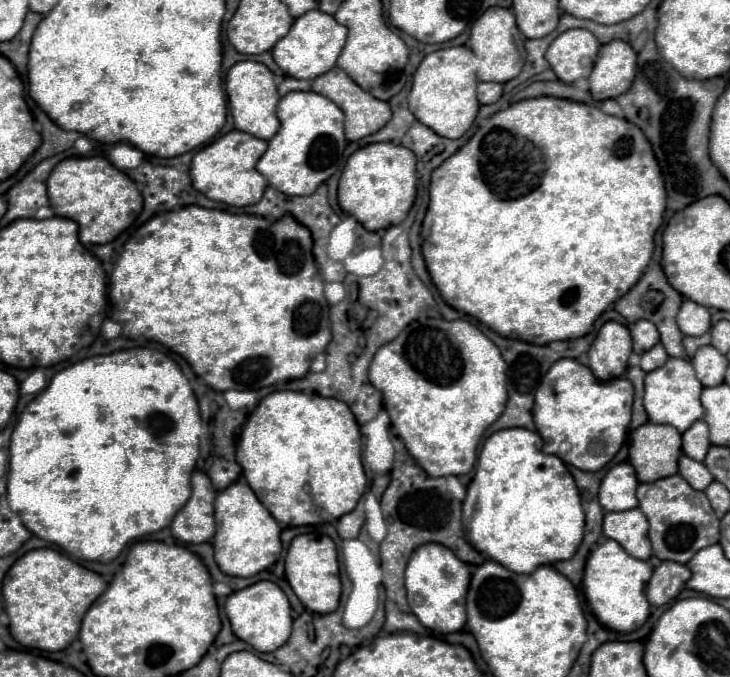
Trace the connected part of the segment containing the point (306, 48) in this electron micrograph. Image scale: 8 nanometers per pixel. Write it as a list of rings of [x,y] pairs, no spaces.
[[[310,11],[304,13],[302,17],[298,17],[292,25],[292,29],[288,31],[286,37],[282,37],[274,47],[272,47],[272,55],[274,61],[278,63],[278,67],[294,77],[294,79],[314,79],[320,77],[322,73],[330,71],[336,65],[336,59],[346,43],[346,33],[348,29],[340,23],[336,23],[336,19],[328,13],[322,11]]]

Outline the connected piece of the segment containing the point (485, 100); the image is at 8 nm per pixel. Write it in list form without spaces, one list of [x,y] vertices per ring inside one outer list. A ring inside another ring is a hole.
[[[480,81],[478,83],[478,101],[482,105],[488,105],[488,103],[496,103],[502,95],[502,85],[498,83],[484,83]]]

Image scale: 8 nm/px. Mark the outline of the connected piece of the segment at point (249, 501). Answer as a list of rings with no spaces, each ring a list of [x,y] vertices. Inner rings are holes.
[[[232,483],[218,493],[214,501],[214,517],[216,535],[212,539],[212,547],[222,573],[230,577],[252,577],[276,563],[282,551],[282,529],[246,483]]]

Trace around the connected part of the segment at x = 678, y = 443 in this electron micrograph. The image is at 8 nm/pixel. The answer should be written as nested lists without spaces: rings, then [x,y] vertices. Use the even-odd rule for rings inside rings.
[[[644,423],[632,431],[632,445],[630,445],[630,465],[636,469],[636,477],[640,483],[658,481],[662,477],[670,477],[678,471],[678,459],[682,455],[682,437],[678,429],[672,425],[656,425]]]

